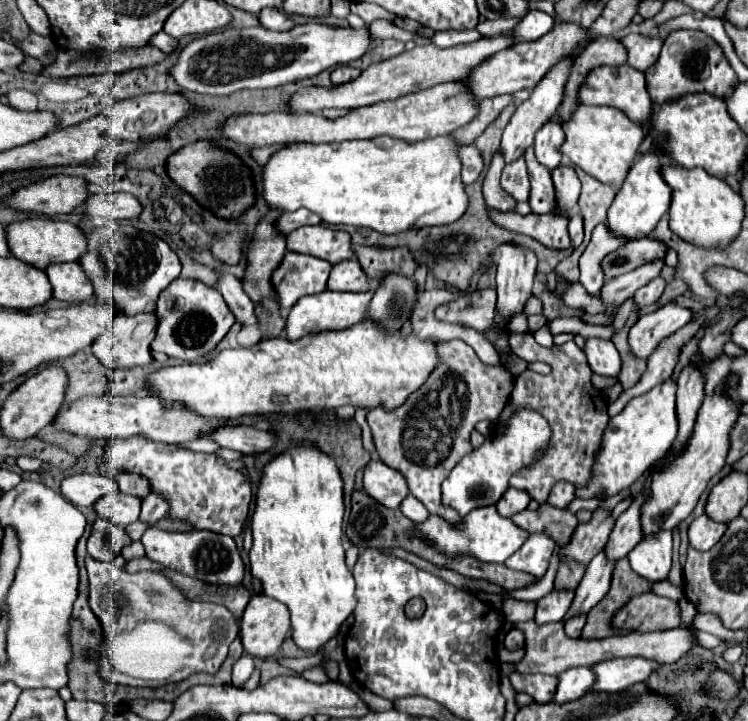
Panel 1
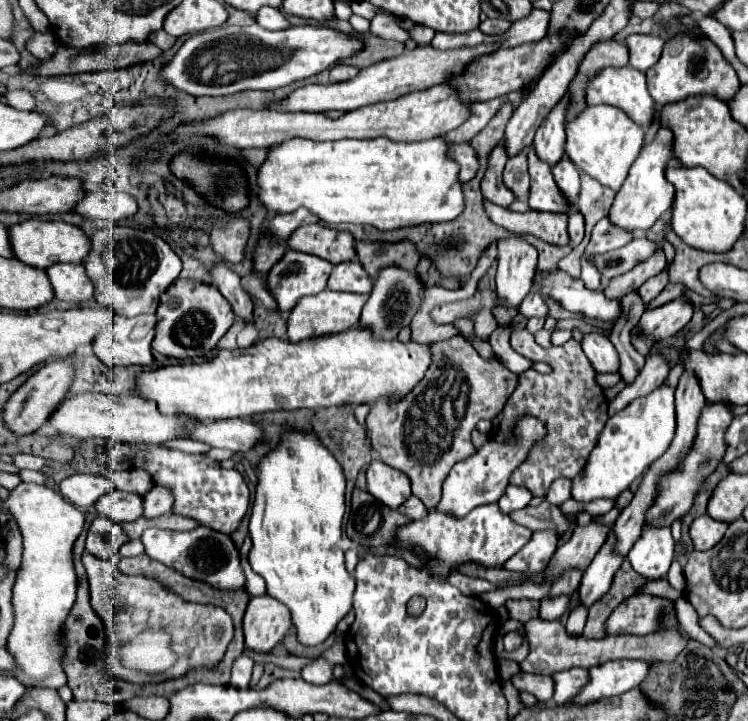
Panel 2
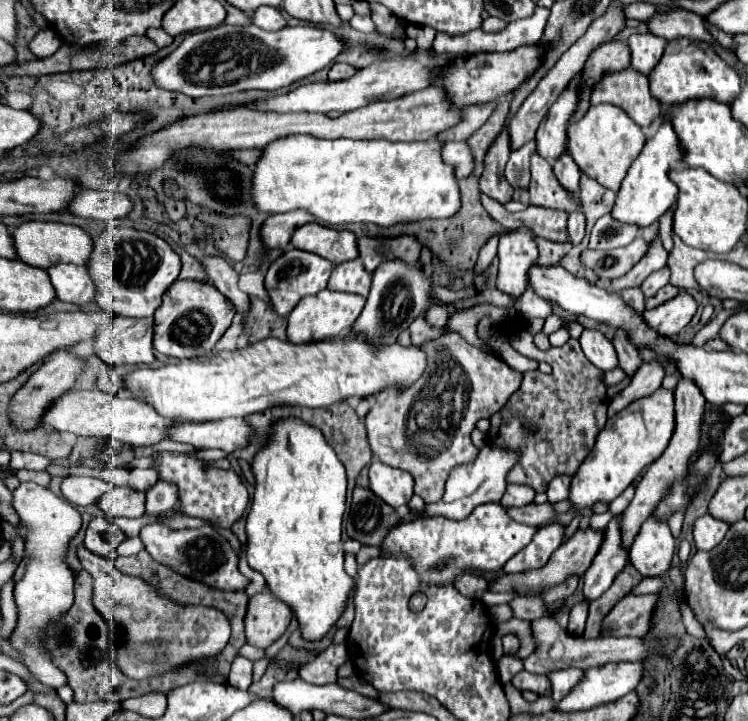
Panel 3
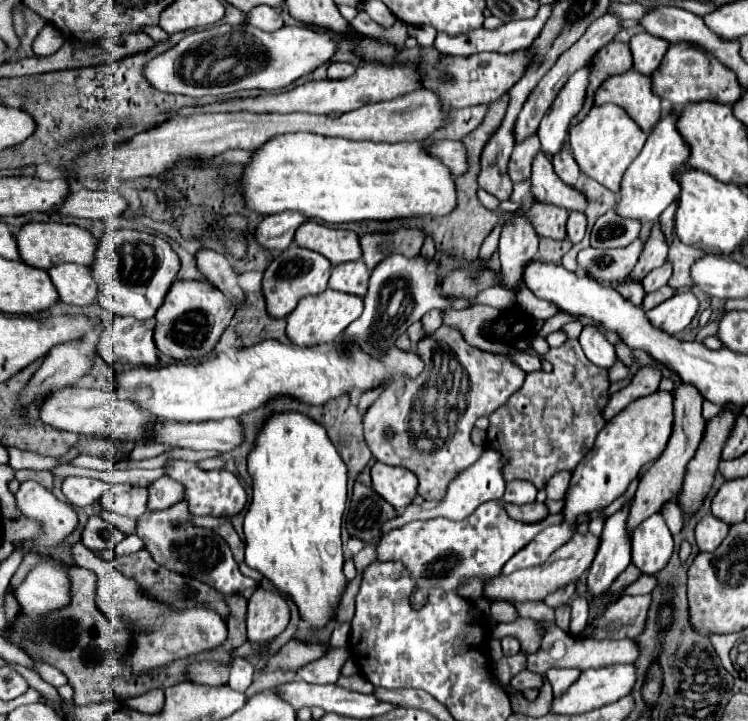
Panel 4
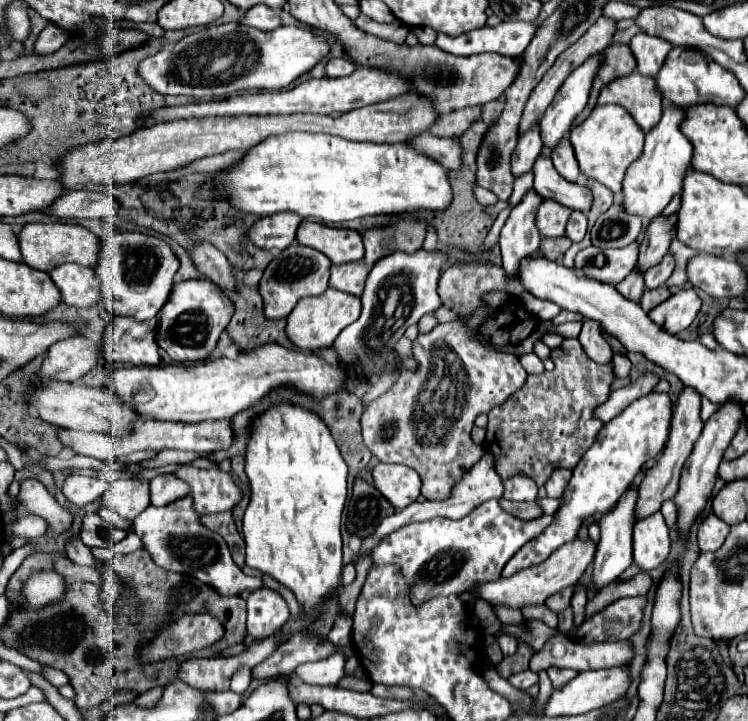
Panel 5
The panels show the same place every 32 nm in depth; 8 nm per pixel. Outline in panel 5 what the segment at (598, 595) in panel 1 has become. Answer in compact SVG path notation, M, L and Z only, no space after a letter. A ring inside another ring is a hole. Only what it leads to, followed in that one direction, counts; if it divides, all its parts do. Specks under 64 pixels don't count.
M636 490L624 492L624 498L618 500L618 506L614 512L600 518L600 530L602 538L598 542L596 558L594 558L594 570L592 570L592 586L596 592L600 592L604 586L614 582L620 572L624 572L632 564L632 508L636 506Z

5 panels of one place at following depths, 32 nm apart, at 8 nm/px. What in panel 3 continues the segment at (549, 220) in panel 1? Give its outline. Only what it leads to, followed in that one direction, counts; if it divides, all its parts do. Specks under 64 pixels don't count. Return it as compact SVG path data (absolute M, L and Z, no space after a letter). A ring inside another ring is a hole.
M482 196L482 204L488 214L494 216L494 220L504 226L506 230L518 230L522 226L530 228L534 236L550 240L550 242L568 242L568 232L566 232L566 212L552 212L544 208L526 208L524 212L506 212L504 206L496 204L494 200L488 200Z

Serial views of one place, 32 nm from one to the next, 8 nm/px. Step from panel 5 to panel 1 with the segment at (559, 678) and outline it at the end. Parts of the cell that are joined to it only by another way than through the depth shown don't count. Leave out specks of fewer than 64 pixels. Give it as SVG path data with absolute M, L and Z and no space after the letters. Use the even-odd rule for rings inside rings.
M588 666L570 668L558 676L558 690L556 690L554 700L556 702L576 700L578 696L582 696L584 692L588 692L592 688L594 680L596 680L596 676L594 676L592 668L588 668Z

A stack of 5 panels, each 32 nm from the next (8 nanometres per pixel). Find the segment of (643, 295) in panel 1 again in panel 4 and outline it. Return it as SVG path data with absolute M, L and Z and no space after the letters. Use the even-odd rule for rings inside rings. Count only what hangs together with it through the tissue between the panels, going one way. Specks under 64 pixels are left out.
M666 262L664 268L660 268L660 270L656 268L656 272L650 272L650 274L642 280L642 288L644 288L644 292L650 294L650 292L656 292L660 286L668 284L670 274L672 274L672 264L670 264L670 262Z

